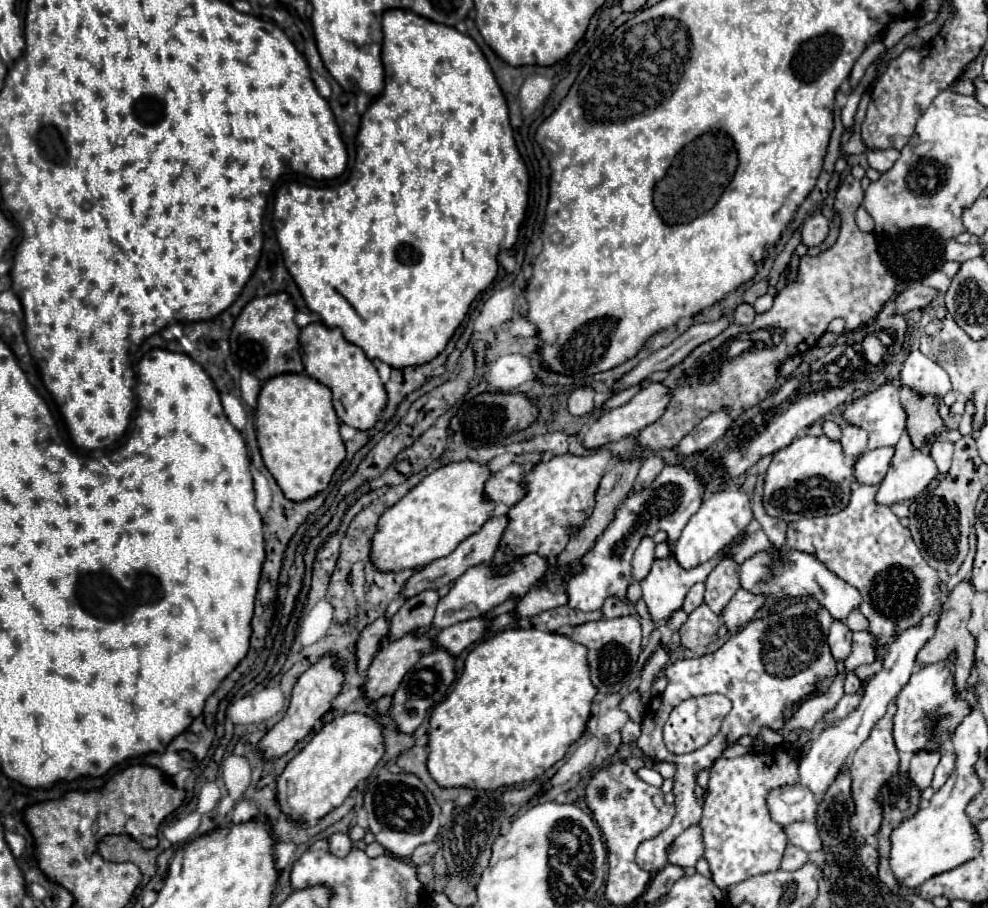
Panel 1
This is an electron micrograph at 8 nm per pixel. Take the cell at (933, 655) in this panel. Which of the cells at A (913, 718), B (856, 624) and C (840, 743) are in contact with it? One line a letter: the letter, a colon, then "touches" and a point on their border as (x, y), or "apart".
A: touches (952, 669)
B: apart
C: touches (931, 635)

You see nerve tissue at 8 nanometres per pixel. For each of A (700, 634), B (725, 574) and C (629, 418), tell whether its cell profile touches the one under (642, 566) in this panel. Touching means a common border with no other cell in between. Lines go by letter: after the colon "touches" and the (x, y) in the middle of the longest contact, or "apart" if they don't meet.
A: apart
B: apart
C: apart

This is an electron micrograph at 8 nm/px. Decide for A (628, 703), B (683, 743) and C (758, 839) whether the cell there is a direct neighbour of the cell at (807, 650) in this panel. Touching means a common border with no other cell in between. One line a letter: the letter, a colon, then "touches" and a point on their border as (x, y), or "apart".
A: touches (643, 714)
B: touches (711, 737)
C: touches (701, 814)

